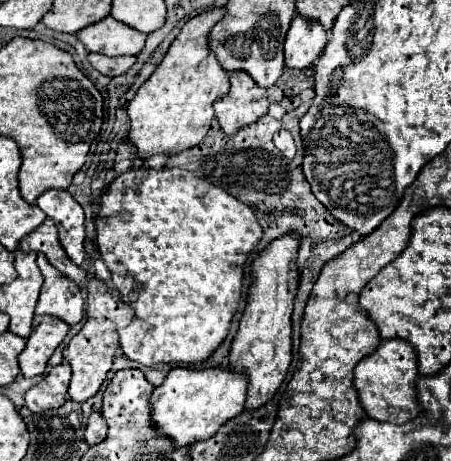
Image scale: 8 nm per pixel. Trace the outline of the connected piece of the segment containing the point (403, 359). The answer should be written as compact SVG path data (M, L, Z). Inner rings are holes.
M398 338L382 340L380 346L372 354L362 358L354 368L354 386L358 390L362 408L370 418L390 424L404 424L420 412L414 392L416 378L418 378L418 366L416 366L414 348L406 340Z

